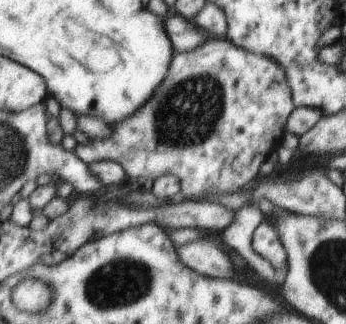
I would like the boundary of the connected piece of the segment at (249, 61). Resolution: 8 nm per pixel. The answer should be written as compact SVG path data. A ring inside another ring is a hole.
M210 35L195 51L175 53L175 65L171 65L167 81L155 89L155 97L151 97L143 109L133 113L127 121L112 125L113 137L90 138L90 143L79 144L76 152L90 165L97 161L119 161L126 167L130 179L145 177L156 180L165 173L171 173L179 177L181 197L191 201L205 201L207 195L237 193L257 177L261 163L265 163L275 147L281 145L273 141L282 141L285 123L295 108L285 69L277 61L235 47L226 37Z

